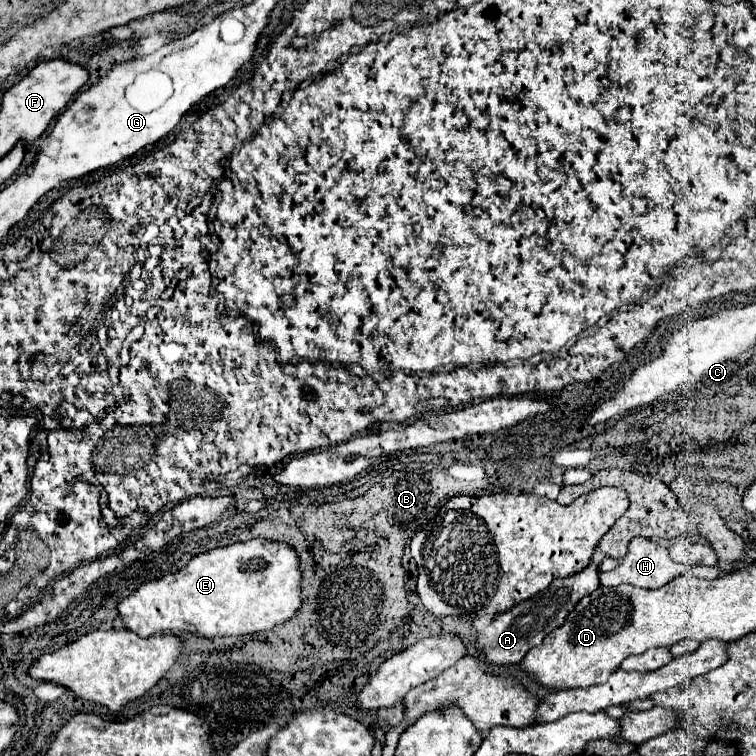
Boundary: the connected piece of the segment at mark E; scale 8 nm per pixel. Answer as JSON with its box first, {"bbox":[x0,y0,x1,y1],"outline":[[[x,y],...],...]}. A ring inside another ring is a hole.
{"bbox":[115,539,301,637],"outline":[[[251,539],[243,543],[233,543],[227,547],[217,547],[195,555],[183,569],[177,573],[165,575],[155,581],[147,581],[131,595],[123,597],[115,609],[125,625],[125,629],[151,637],[159,633],[187,631],[195,637],[225,637],[225,635],[249,635],[259,631],[269,631],[275,625],[291,619],[301,607],[301,571],[299,555],[287,543],[275,543],[265,539]]]}

